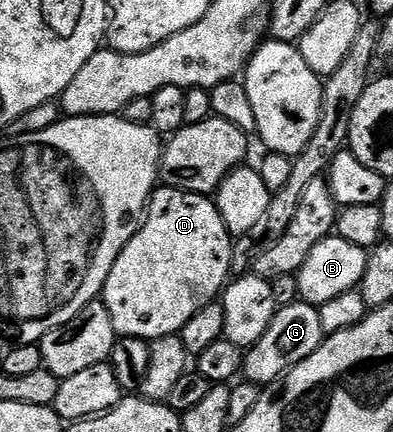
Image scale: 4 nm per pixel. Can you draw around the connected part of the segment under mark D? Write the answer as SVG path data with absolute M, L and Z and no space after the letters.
M156 186L141 226L111 266L101 292L101 302L109 309L109 317L113 317L116 336L154 341L166 335L179 335L189 317L212 302L227 286L232 274L232 250L233 236L227 232L214 198Z

